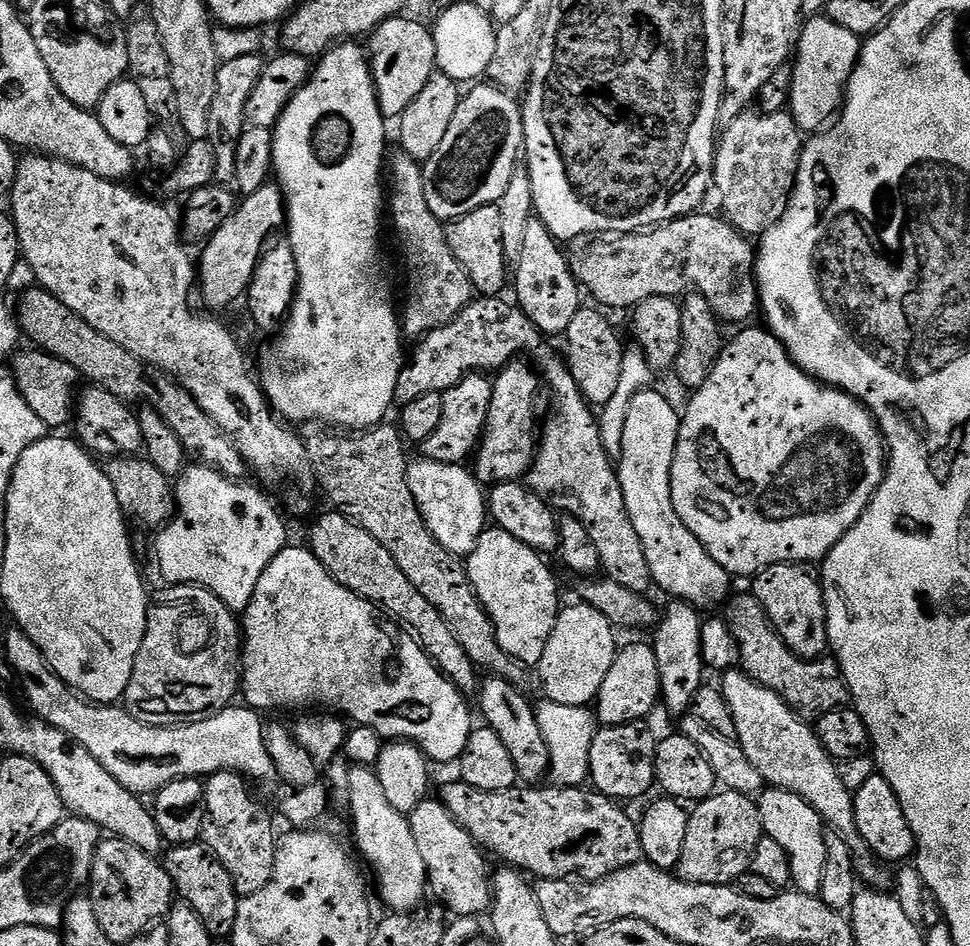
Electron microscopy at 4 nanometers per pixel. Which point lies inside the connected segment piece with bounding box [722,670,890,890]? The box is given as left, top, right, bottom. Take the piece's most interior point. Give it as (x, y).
(783, 748)

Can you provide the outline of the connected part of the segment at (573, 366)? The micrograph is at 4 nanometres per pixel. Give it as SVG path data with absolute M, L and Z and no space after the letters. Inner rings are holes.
M581 306L578 314L574 314L574 322L570 322L567 332L562 336L562 340L568 343L562 352L584 399L593 406L603 406L617 393L626 344L620 341L615 326L603 316L605 313L599 307L591 307Z

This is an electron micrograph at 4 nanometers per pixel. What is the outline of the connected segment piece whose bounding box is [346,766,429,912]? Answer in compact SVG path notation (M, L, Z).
M349 767L348 781L350 790L346 807L352 815L352 832L356 835L357 848L376 875L381 902L392 912L411 912L421 907L425 903L424 892L426 896L429 891L428 875L426 862L422 862L422 854L418 854L418 846L414 843L407 815L390 806L375 767Z

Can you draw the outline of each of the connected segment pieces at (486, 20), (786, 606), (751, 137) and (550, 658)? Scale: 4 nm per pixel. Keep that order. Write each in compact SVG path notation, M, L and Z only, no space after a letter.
M462 2L458 6L450 6L450 10L439 13L435 19L432 37L436 43L437 69L457 82L479 81L487 73L490 58L494 58L497 25L491 15L474 2Z
M815 563L775 564L757 572L751 584L751 595L758 598L774 630L795 656L800 656L803 660L819 660L829 651L824 585L820 583L820 574Z
M749 110L723 129L716 145L714 188L720 191L724 214L737 232L759 238L779 220L796 185L801 151L800 127L787 111Z
M575 602L569 606L561 607L560 616L556 619L554 630L550 634L550 642L546 642L546 651L538 665L540 680L544 683L543 695L547 699L562 706L585 707L595 701L598 690L605 680L606 674L610 674L610 666L614 662L618 651L614 627L602 613L583 602Z

